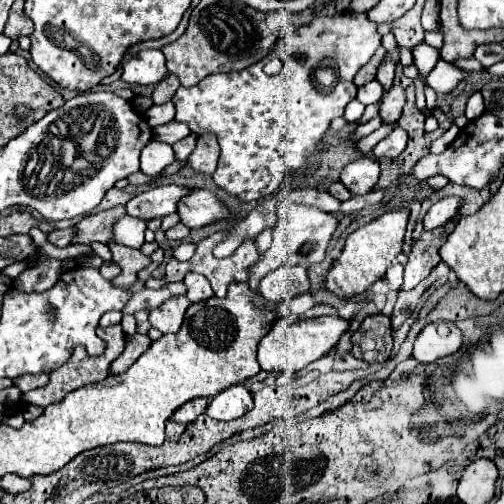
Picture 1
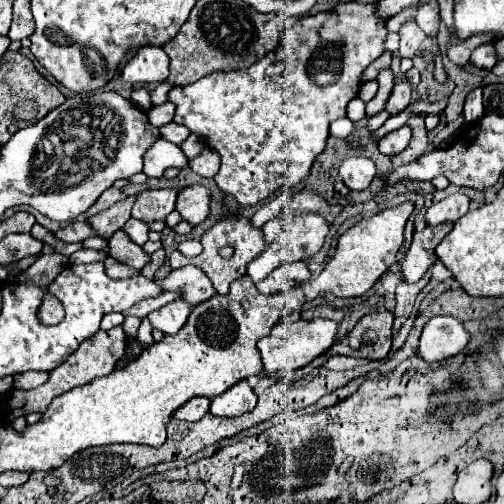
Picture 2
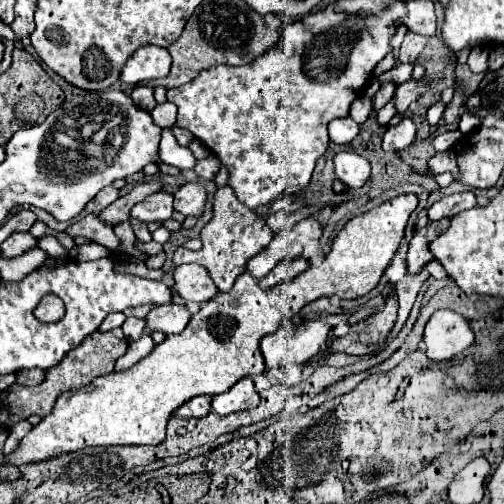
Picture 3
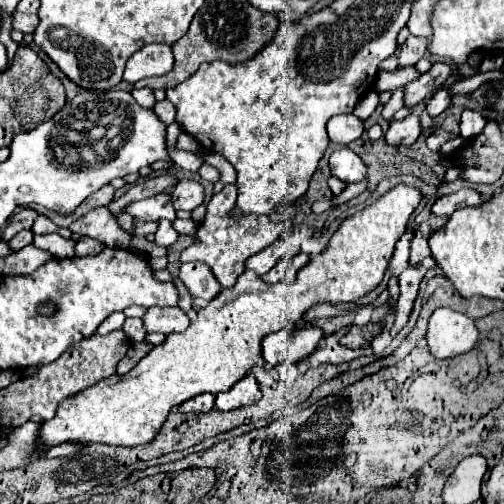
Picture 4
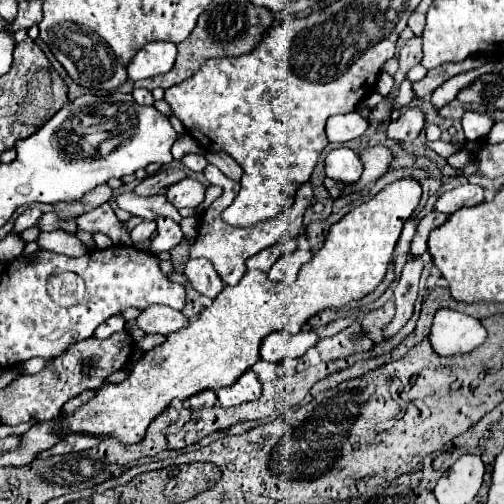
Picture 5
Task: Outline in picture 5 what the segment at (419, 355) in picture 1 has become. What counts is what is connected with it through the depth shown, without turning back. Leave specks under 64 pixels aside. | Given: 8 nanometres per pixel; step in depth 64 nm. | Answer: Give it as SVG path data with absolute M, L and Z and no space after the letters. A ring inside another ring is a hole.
M438 310L430 330L430 344L438 356L466 354L486 340L480 320L456 310Z

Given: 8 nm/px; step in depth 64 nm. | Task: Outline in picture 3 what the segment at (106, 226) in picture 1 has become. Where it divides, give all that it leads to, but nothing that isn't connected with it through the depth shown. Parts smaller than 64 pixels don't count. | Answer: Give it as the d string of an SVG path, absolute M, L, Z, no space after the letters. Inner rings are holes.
M142 182L138 184L132 192L128 192L126 196L118 198L116 202L112 202L108 208L104 208L98 218L104 220L104 224L120 224L120 222L128 222L130 220L130 210L134 204L138 204L140 200L144 200L144 196L148 196L150 192L158 192L162 190L162 186L158 182Z

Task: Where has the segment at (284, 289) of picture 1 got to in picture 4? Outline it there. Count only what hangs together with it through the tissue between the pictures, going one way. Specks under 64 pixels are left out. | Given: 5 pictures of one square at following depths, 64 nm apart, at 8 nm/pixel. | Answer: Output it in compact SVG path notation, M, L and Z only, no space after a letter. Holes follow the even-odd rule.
M296 254L292 258L282 258L268 274L262 276L262 280L266 284L276 284L276 282L280 282L284 278L292 278L300 268L304 268L308 264L308 260L310 258L306 254Z

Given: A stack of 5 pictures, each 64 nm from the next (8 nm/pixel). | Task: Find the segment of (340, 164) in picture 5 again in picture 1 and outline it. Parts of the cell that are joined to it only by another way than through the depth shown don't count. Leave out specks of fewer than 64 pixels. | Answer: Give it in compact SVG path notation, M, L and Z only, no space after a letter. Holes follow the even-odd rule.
M358 158L350 164L344 166L344 170L340 172L340 182L356 196L364 196L368 194L380 178L380 162L372 160L372 158Z

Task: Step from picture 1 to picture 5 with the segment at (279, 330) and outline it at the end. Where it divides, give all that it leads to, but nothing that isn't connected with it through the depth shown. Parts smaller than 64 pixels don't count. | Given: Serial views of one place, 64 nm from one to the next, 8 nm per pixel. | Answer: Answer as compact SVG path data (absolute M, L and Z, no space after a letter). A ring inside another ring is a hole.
M300 330L298 334L288 332L272 332L262 340L260 356L266 362L282 362L300 358L306 354L308 348L312 348L318 342L318 336L314 330Z

